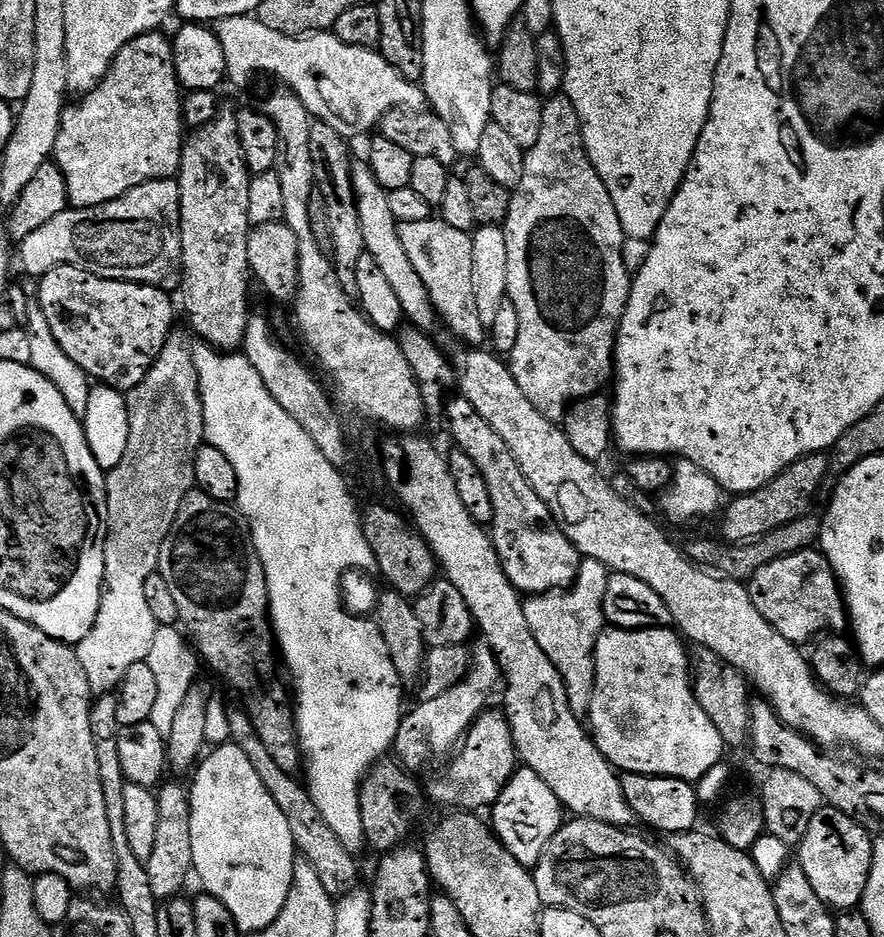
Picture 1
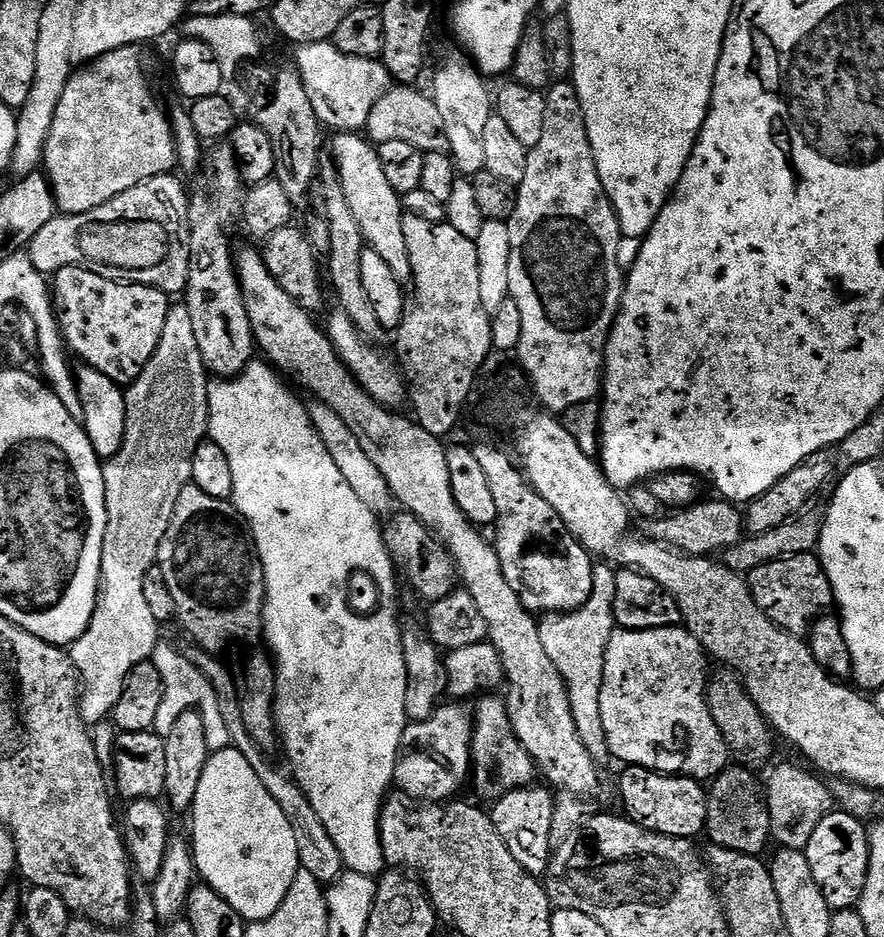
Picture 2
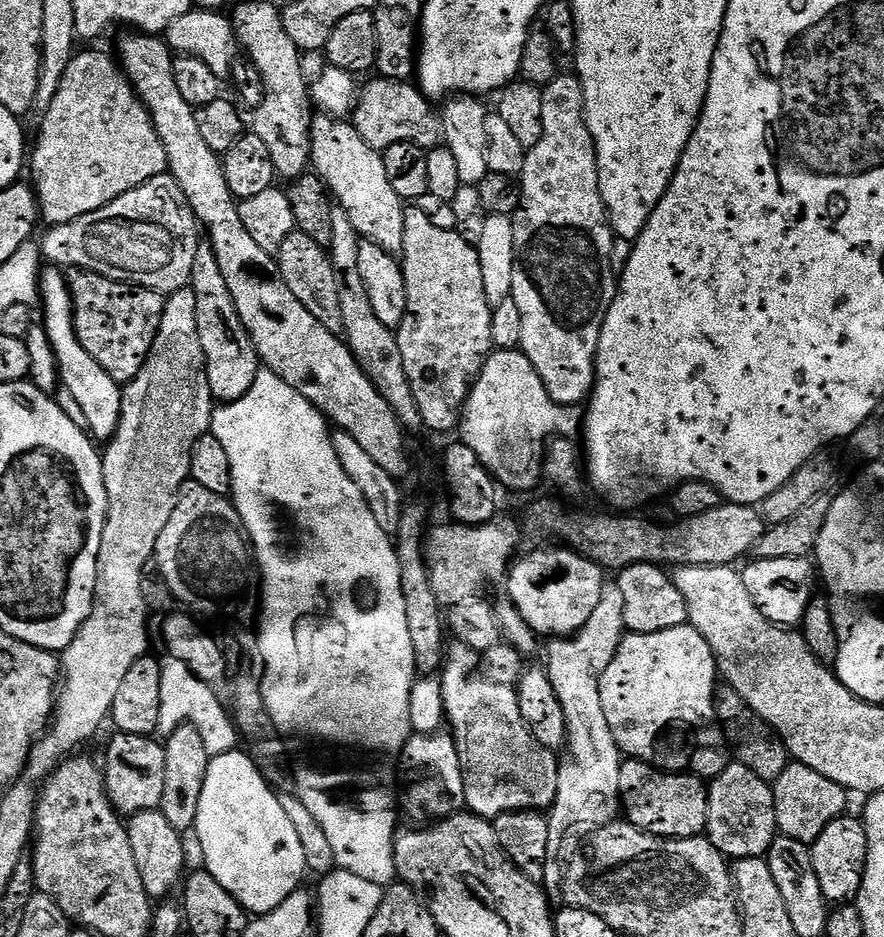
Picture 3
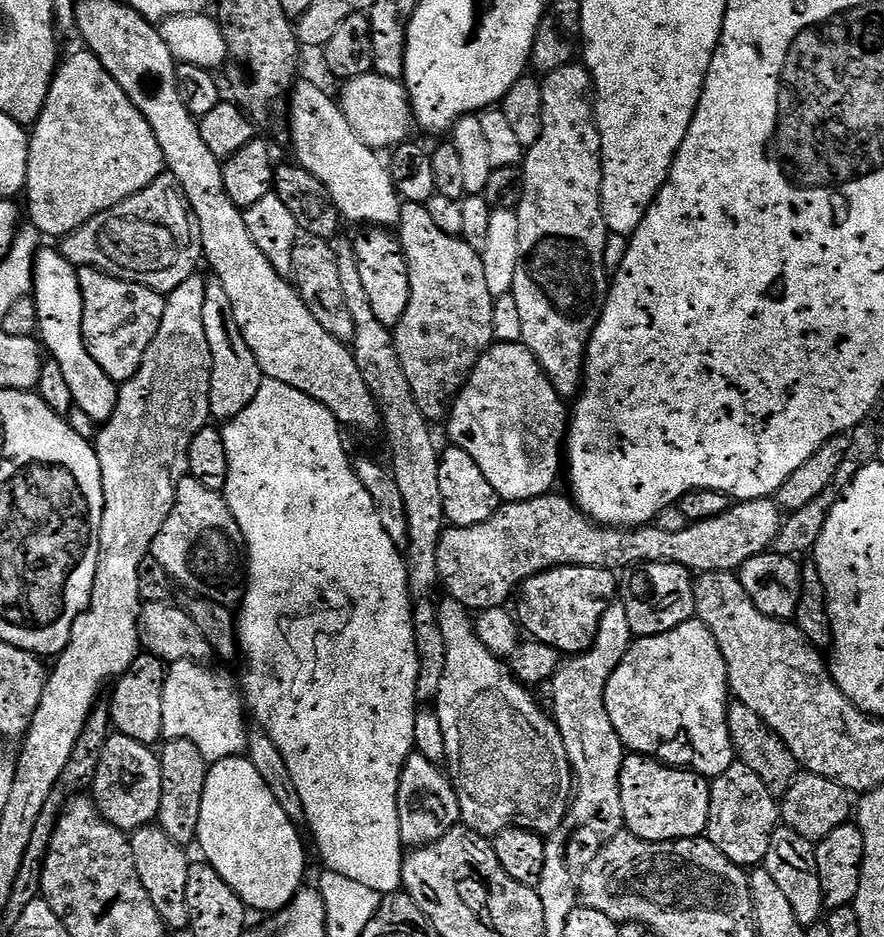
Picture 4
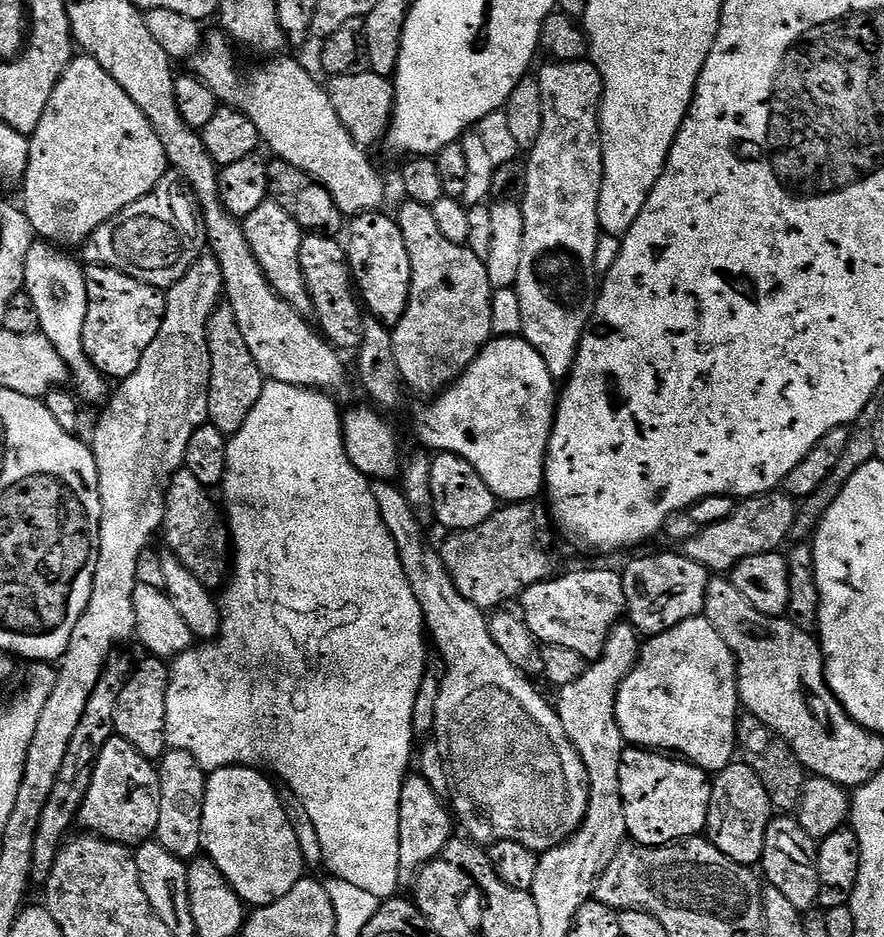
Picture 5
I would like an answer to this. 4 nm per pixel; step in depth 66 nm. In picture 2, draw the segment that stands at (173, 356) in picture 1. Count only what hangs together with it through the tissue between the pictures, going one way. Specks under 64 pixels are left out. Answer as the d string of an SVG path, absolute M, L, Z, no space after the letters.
M176 302L171 305L166 314L166 326L162 330L162 338L158 338L158 350L154 350L154 358L146 362L146 370L136 380L136 383L127 385L125 396L126 420L125 436L121 449L103 465L104 485L106 486L106 538L102 542L102 566L100 567L100 593L96 596L96 609L90 618L88 628L81 634L74 643L70 645L70 655L72 664L76 668L76 674L80 677L82 685L82 695L80 697L80 717L85 724L93 726L100 721L107 721L113 710L118 706L118 698L122 698L122 690L126 686L126 678L134 666L151 661L152 651L156 645L161 643L161 625L154 618L154 613L150 611L150 605L146 602L142 594L142 582L150 569L157 567L160 558L160 547L162 538L166 538L166 530L170 526L170 518L174 518L174 506L178 506L178 494L187 484L192 483L192 463L194 462L194 450L198 450L200 441L205 439L208 431L208 386L210 383L210 373L207 364L202 358L202 350L198 350L198 341L194 339L194 325L190 322L190 310L183 302Z

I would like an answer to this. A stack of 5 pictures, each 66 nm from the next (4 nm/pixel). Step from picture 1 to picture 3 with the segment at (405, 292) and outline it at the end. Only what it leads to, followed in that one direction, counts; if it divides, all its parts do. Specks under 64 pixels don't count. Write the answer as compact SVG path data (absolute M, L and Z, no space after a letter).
M316 114L312 117L311 167L323 180L335 203L354 222L354 230L364 240L382 246L382 250L399 254L402 250L402 222L405 205L386 178L383 155L362 142L362 134L347 119Z

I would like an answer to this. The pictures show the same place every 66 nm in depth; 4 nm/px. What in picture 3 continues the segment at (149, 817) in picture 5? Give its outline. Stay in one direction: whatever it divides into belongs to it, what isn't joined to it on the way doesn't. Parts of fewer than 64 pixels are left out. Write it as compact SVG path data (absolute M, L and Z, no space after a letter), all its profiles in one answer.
M116 732L113 740L108 744L108 753L102 759L102 771L104 773L104 788L108 792L108 800L121 817L131 818L134 814L154 810L160 807L162 802L162 790L166 787L166 754L163 743L152 736L139 736L138 734L126 734Z

